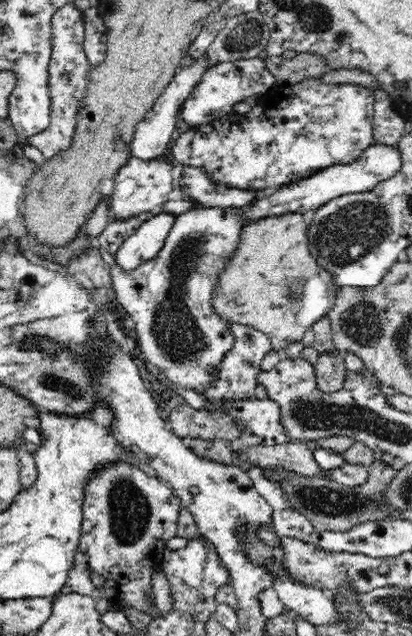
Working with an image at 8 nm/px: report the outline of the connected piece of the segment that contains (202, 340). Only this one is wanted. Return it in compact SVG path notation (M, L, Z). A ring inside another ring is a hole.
M189 199L193 207L178 216L173 229L168 235L165 245L159 250L154 259L143 263L132 271L123 271L115 261L115 257L105 249L98 248L100 257L110 269L112 288L118 295L119 303L137 323L139 345L145 357L155 367L159 367L167 379L179 383L181 387L201 391L209 389L218 379L218 371L227 353L235 347L235 336L231 333L230 324L221 319L211 307L212 287L217 277L225 269L227 261L231 259L232 251L239 245L240 232L246 226L237 219L236 208L203 207L197 201Z

